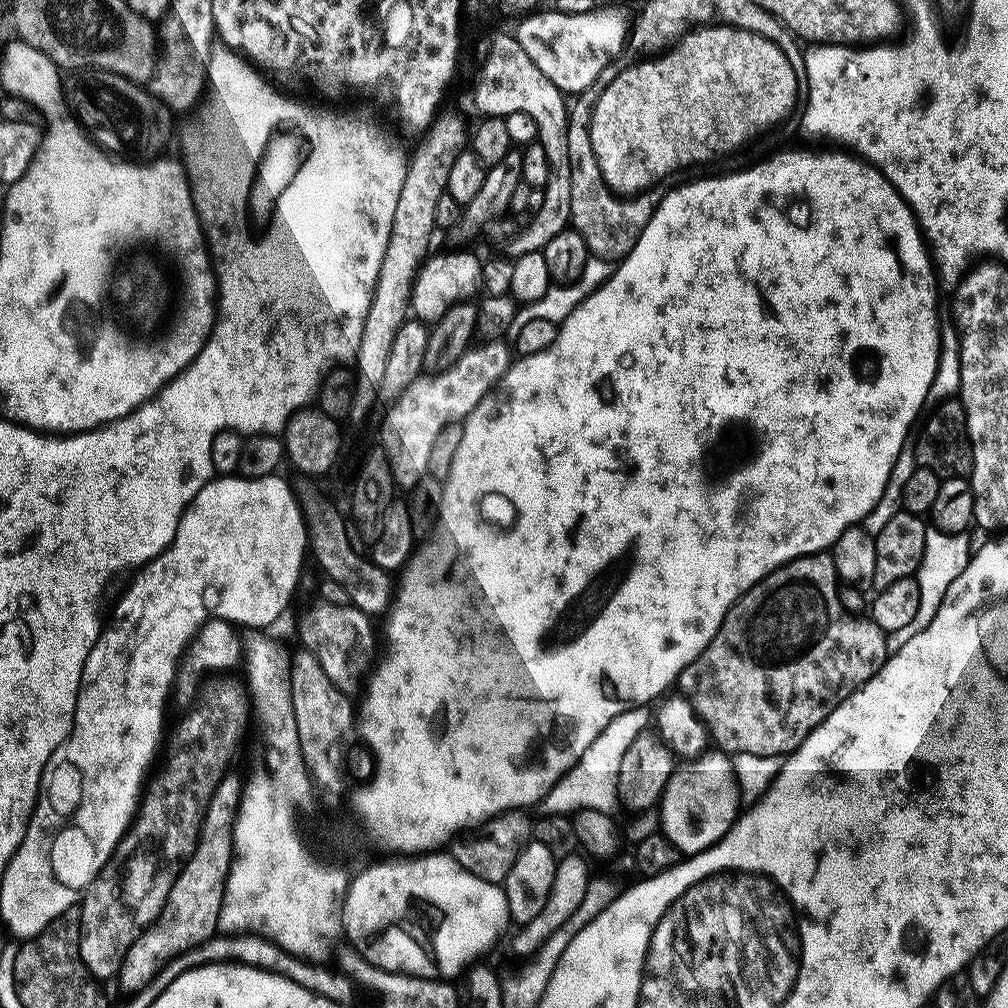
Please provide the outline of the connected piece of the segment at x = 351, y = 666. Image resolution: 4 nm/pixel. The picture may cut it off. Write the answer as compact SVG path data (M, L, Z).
M320 600L317 604L312 604L300 616L300 640L305 649L315 653L322 662L326 675L330 678L333 686L344 693L352 694L356 688L359 689L366 671L373 665L375 652L378 650L378 636L372 633L373 621L362 610L353 608L351 603L335 604L332 600Z

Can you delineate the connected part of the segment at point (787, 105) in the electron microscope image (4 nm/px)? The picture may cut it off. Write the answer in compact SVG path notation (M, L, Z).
M725 24L696 26L687 34L681 35L678 43L671 50L665 51L655 58L641 60L644 60L641 64L632 64L629 68L621 67L616 75L608 81L606 90L602 90L602 94L594 106L590 122L590 146L594 146L594 158L598 158L598 166L604 166L600 173L608 174L606 178L610 178L610 176L618 174L618 166L620 168L624 166L624 194L616 194L618 203L621 205L636 205L638 200L644 199L645 192L652 192L656 188L655 184L661 183L659 191L665 193L669 192L671 188L677 188L680 184L693 178L703 177L705 174L723 174L729 170L739 169L741 167L740 152L754 151L756 143L763 136L768 136L771 132L777 132L780 136L792 136L800 128L802 114L806 110L808 101L807 83L796 72L796 68L790 66L790 58L786 58L786 54L782 54L779 46L750 30L731 28Z

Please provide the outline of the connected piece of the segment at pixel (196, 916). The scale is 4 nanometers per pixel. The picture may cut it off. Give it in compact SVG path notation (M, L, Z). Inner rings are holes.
M230 774L218 786L204 815L204 825L194 854L184 864L163 910L158 918L126 950L126 958L118 973L120 988L126 994L135 994L150 983L168 963L191 948L205 944L218 932L218 914L222 910L224 887L228 881L228 871L232 865L232 823L236 821L236 811L240 805L241 777Z

